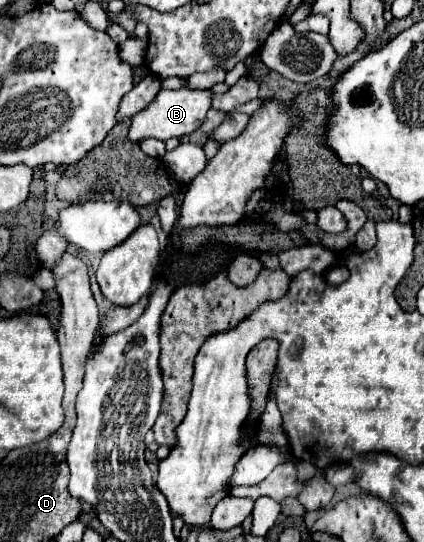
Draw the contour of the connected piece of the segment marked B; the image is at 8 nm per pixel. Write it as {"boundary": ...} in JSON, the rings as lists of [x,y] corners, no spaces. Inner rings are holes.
{"boundary":[[[162,89],[146,109],[142,109],[140,113],[136,113],[132,117],[132,127],[128,131],[128,139],[132,143],[142,143],[144,139],[168,141],[172,137],[190,135],[192,131],[196,131],[202,125],[206,111],[210,109],[210,97],[212,97],[212,91],[196,91],[196,89],[194,91],[192,89],[170,91],[170,89]]]}

